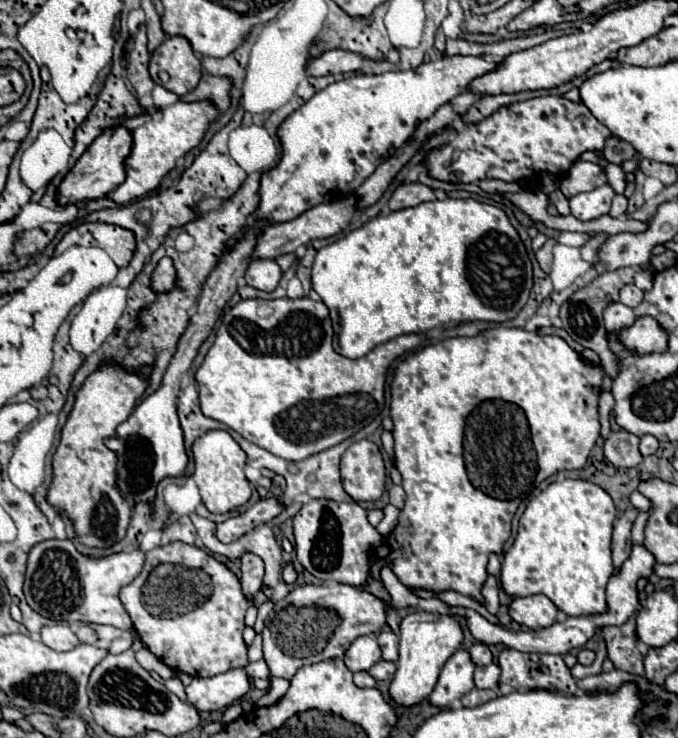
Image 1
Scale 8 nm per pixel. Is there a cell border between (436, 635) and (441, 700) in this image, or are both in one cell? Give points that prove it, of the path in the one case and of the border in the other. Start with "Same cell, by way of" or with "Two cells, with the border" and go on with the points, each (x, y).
Two cells, with the border (427, 700), (438, 683), (438, 678), (444, 664), (455, 655), (456, 650), (462, 647)

